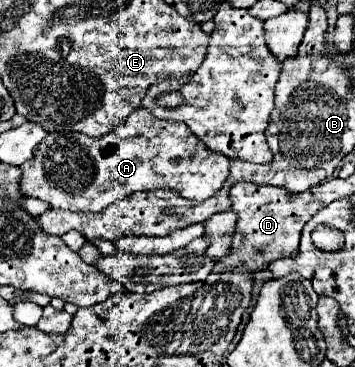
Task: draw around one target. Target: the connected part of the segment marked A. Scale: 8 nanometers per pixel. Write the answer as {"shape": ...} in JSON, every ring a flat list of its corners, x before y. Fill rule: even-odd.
{"shape":[[136,109,120,127,102,137,82,133,48,133,34,157,22,167,20,191,42,199,54,209,102,211,114,201,136,191,170,187,186,199,204,201,218,193,230,173,230,161,210,151,180,121,154,117,148,109]]}

